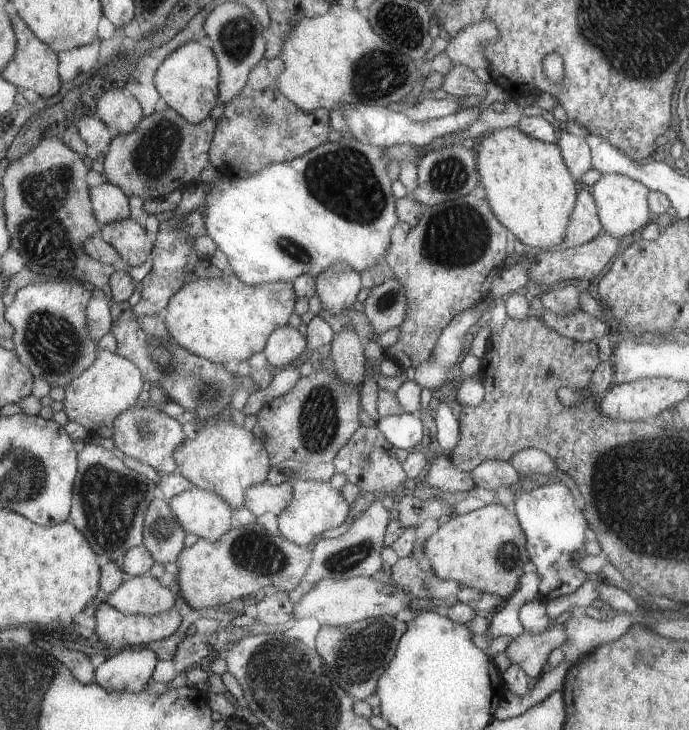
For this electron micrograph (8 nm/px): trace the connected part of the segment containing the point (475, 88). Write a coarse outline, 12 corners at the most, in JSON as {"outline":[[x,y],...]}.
{"outline":[[463,65],[443,75],[441,90],[461,99],[484,97],[486,86]]}

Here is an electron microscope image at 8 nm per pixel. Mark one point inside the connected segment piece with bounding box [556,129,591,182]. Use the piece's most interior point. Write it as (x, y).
(574, 150)

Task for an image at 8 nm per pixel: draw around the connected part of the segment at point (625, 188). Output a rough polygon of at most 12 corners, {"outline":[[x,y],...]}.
{"outline":[[607,173],[589,188],[602,229],[637,235],[648,187]]}

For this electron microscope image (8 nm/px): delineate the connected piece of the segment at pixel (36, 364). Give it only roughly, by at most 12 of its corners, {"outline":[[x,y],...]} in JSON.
{"outline":[[75,279],[15,292],[19,362],[64,387],[95,361],[92,293]]}

